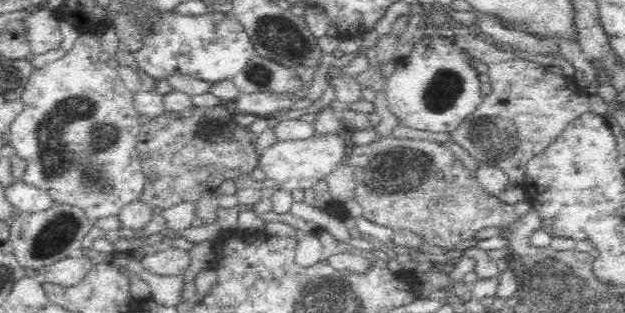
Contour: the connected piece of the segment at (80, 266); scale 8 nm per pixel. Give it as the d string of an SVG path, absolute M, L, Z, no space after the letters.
M86 255L66 257L52 263L49 271L41 277L42 281L57 283L63 287L77 285L93 269L96 261Z

